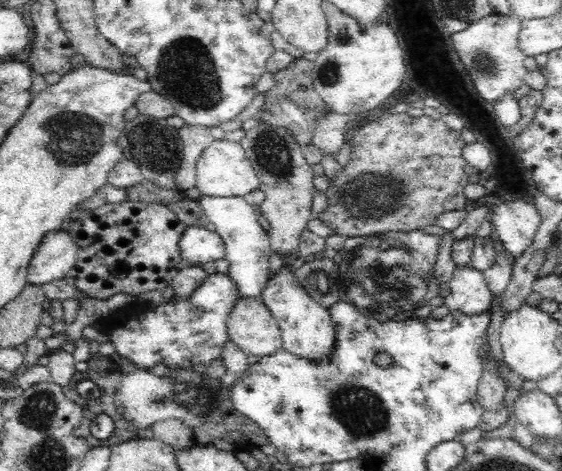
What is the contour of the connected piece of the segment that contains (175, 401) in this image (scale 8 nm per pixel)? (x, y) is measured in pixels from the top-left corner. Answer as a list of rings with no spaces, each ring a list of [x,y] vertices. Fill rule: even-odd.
[[[116,352],[109,357],[95,353],[93,359],[87,359],[87,371],[85,373],[76,372],[72,382],[63,386],[65,396],[77,403],[83,409],[84,419],[81,421],[75,434],[87,440],[90,447],[116,446],[133,439],[156,439],[169,444],[177,451],[211,443],[213,439],[224,439],[229,441],[235,449],[251,450],[269,444],[267,436],[251,419],[239,414],[231,401],[230,389],[223,388],[222,383],[217,379],[211,379],[207,375],[190,371],[181,367],[167,367],[157,365],[150,370],[134,367],[129,359],[121,357]],[[83,380],[95,382],[101,389],[101,397],[97,399],[85,399],[77,393],[76,384]],[[101,413],[109,415],[115,423],[113,435],[107,439],[97,439],[91,434],[90,428],[93,419]]]

